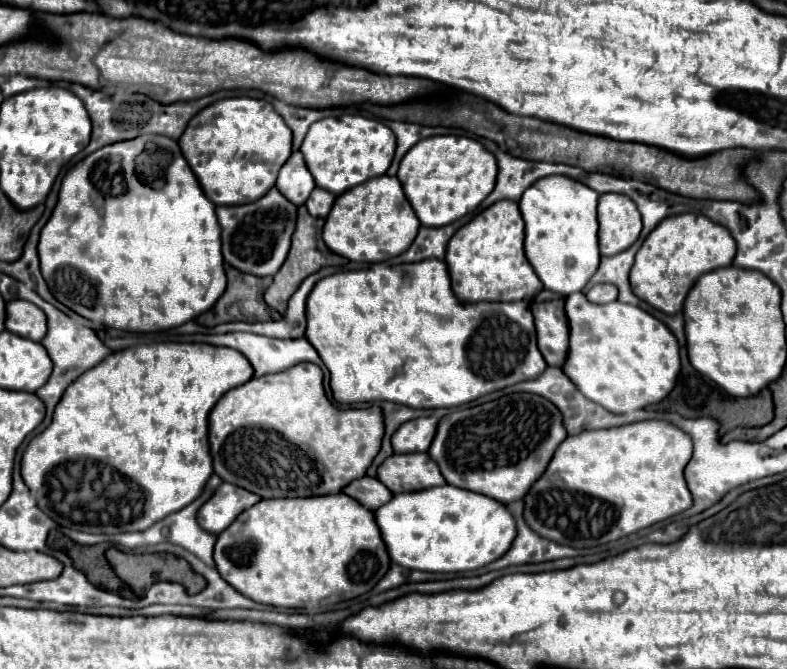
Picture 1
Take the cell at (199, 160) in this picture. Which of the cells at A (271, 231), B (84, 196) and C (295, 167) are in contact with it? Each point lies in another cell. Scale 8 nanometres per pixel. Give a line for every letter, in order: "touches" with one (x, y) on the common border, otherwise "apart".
A: touches (246, 203)
B: touches (194, 174)
C: touches (281, 167)

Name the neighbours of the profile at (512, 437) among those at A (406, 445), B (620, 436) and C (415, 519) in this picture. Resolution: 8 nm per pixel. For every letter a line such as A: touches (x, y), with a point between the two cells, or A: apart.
A: touches (434, 436)
B: touches (546, 467)
C: touches (477, 492)

